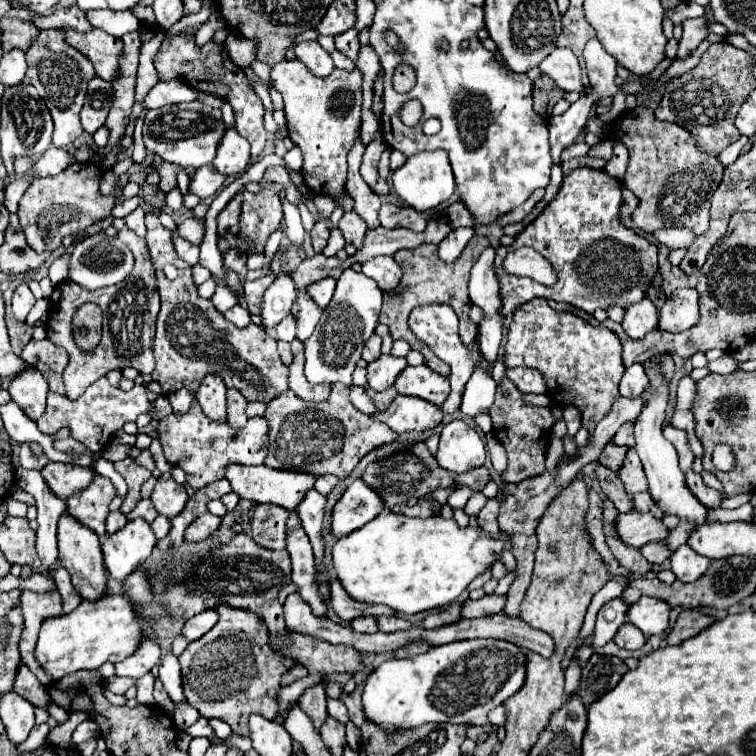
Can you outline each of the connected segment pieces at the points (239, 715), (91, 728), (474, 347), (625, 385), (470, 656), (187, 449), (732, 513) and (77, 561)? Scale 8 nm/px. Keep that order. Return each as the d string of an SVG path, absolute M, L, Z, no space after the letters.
M227 603L215 607L219 621L199 641L187 645L181 663L183 689L187 703L191 703L203 717L221 719L231 725L235 735L249 735L249 715L257 713L265 719L275 719L279 713L277 693L281 677L295 665L295 659L275 653L269 645L269 631L263 619L247 609L237 609Z
M83 721L81 725L77 725L77 729L73 731L73 745L79 745L91 737L97 737L97 729L95 729L95 723L93 721Z
M427 305L427 307L413 309L411 315L409 315L409 327L411 327L411 331L413 331L423 343L427 343L427 345L435 351L435 355L437 355L439 359L443 359L445 363L451 365L451 375L449 375L451 393L449 393L447 401L445 401L443 407L441 407L445 413L455 413L455 411L459 409L461 397L463 397L463 391L465 391L465 383L467 383L469 377L473 375L477 363L483 359L481 349L479 349L479 337L473 339L469 345L465 345L459 336L458 325L458 316L450 305L435 305L433 309L431 309L431 305Z
M635 363L631 367L625 369L625 375L621 379L621 385L619 385L619 391L623 397L639 397L645 387L649 385L649 377L643 369L641 363Z
M467 639L431 647L427 653L411 659L387 659L367 679L363 689L363 709L369 721L385 725L387 731L397 727L419 727L423 723L469 723L487 725L489 711L501 705L523 685L523 649L499 639Z
M197 401L191 403L191 409L187 413L167 415L159 423L159 441L165 459L187 473L187 483L193 489L199 489L211 481L221 479L223 469L229 463L263 465L267 457L267 433L269 425L265 417L251 417L243 429L233 429L227 423L219 425L205 417Z
M745 503L737 509L711 509L711 519L715 521L749 521L753 519L751 515L755 513L755 509L751 507L751 503Z
M63 513L63 517L59 519L57 539L59 539L59 559L63 561L63 567L69 571L75 591L87 601L101 599L107 593L107 569L103 565L99 537L91 533L91 529L87 529L85 525L75 523L75 519L67 517L67 513Z

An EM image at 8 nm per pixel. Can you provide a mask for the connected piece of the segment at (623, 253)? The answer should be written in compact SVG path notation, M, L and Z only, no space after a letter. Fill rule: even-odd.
M573 169L565 175L557 197L545 207L543 213L539 213L535 221L531 221L531 225L527 225L515 237L513 245L497 249L495 275L501 287L499 315L503 319L513 315L519 305L535 297L565 301L577 309L583 309L585 313L593 313L595 309L609 309L613 305L627 309L645 297L655 273L659 271L659 249L621 223L621 189L621 181L601 169ZM523 245L535 247L543 257L551 261L559 275L559 281L555 285L545 287L531 277L507 275L503 271L505 255Z

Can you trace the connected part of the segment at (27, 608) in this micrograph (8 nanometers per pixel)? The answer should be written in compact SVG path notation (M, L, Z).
M23 591L21 593L21 607L23 607L23 619L25 619L23 635L21 635L21 641L19 641L21 659L23 659L23 663L27 663L27 667L37 675L37 679L43 685L49 685L51 681L47 681L47 677L43 677L43 669L39 669L39 665L35 665L33 649L35 649L39 625L47 617L61 615L61 597L59 597L57 591L53 591L53 593Z

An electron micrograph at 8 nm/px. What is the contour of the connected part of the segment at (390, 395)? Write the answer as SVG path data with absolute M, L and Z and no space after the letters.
M389 387L389 389L381 391L381 393L377 393L373 389L367 389L367 395L373 399L377 411L385 411L391 405L391 401L397 397L397 391L395 391L395 387Z

